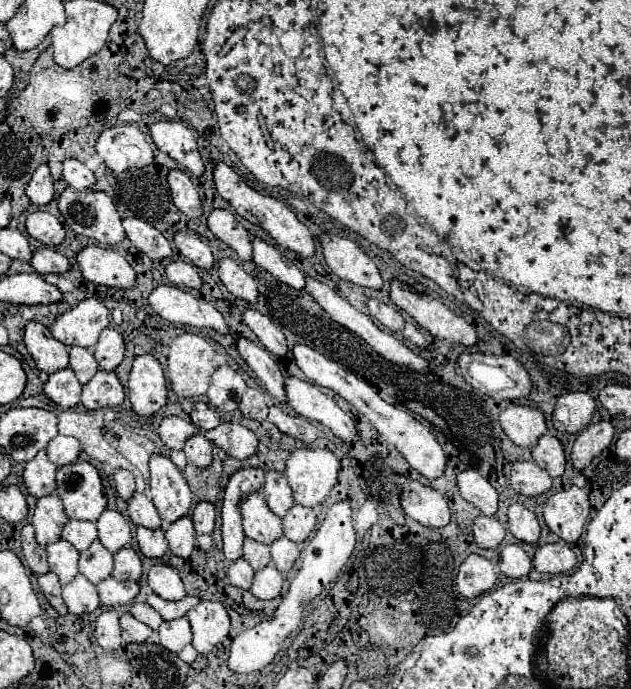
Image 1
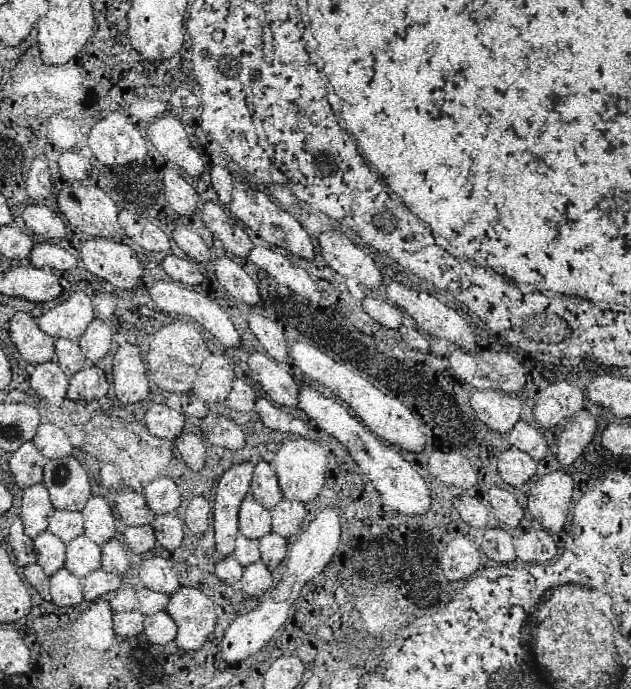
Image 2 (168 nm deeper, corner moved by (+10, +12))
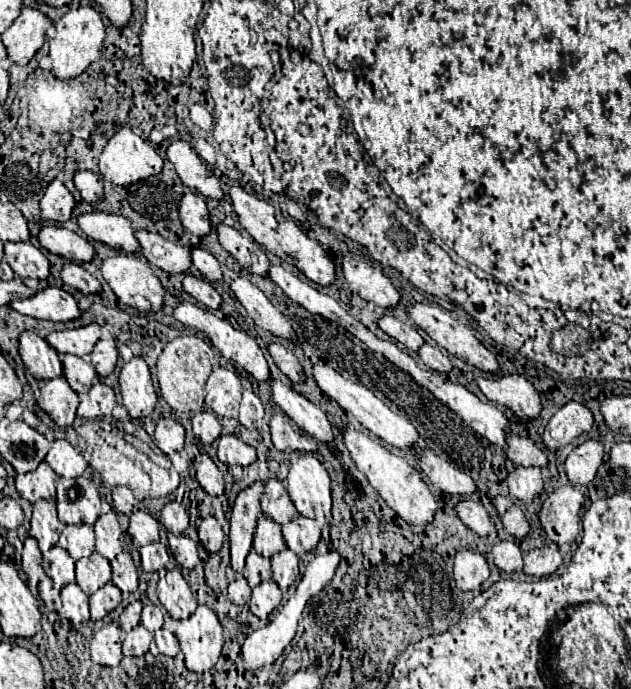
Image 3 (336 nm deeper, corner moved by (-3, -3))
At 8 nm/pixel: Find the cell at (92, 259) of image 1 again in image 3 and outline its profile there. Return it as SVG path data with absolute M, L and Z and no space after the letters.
M119 253L103 261L101 273L121 303L141 313L163 309L165 289L145 259Z

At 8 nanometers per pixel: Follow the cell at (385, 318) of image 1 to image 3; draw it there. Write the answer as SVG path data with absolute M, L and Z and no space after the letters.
M383 315L381 319L379 319L379 327L391 337L391 339L395 339L397 343L401 343L401 345L405 345L407 349L411 349L411 351L417 351L425 341L423 341L423 337L417 333L417 329L415 327L409 327L409 325L405 325L405 323L401 323L397 317L393 317L393 315Z

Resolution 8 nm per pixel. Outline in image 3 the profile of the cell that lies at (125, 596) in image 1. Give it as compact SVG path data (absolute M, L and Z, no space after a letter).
M107 583L105 587L101 587L97 593L93 593L89 597L89 609L91 609L91 619L103 619L107 613L111 613L117 605L121 603L121 591L113 585Z

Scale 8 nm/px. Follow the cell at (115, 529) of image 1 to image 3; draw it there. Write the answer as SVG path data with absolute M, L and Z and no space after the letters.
M113 511L95 521L95 551L109 561L123 551L123 531Z

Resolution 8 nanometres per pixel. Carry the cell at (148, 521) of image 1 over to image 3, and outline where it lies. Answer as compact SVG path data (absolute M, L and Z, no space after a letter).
M139 509L139 511L131 513L127 533L129 533L133 545L139 549L143 545L159 541L159 523L151 513Z

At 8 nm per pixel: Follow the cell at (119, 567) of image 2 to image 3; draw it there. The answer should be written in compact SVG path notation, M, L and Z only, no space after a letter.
M129 551L119 553L110 563L113 569L113 585L117 585L121 589L123 600L128 599L130 594L137 589L137 567L129 555Z

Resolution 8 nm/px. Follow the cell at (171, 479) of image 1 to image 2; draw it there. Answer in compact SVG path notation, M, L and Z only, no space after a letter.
M162 476L146 484L144 496L156 514L174 512L180 506L180 490L170 476Z

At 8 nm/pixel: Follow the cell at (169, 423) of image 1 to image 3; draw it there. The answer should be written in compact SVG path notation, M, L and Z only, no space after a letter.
M159 419L157 427L155 427L155 435L153 435L155 445L165 453L171 455L175 451L183 449L183 441L185 441L185 429L179 421L175 419Z

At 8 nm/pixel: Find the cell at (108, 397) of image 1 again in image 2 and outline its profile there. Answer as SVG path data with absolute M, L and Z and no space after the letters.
M88 364L70 376L68 398L72 400L94 400L106 396L110 384L106 372L96 364Z

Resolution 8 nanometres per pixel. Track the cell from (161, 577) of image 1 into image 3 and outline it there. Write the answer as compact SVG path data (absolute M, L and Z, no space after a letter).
M179 569L161 573L161 579L157 583L157 597L173 619L187 619L197 609L197 599L193 597Z

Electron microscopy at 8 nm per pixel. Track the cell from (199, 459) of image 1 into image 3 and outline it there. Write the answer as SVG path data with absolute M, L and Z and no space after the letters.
M203 453L195 459L195 471L197 471L199 485L209 495L221 495L223 493L223 489L225 489L223 473L217 469L217 465L211 461L211 457L207 453Z

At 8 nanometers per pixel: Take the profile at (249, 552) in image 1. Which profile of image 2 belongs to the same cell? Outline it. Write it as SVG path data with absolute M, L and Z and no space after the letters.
M238 534L238 536L236 536L234 556L236 556L236 560L238 560L242 566L246 566L246 564L252 564L252 562L260 560L258 540L254 540L254 538L246 538L246 536Z

